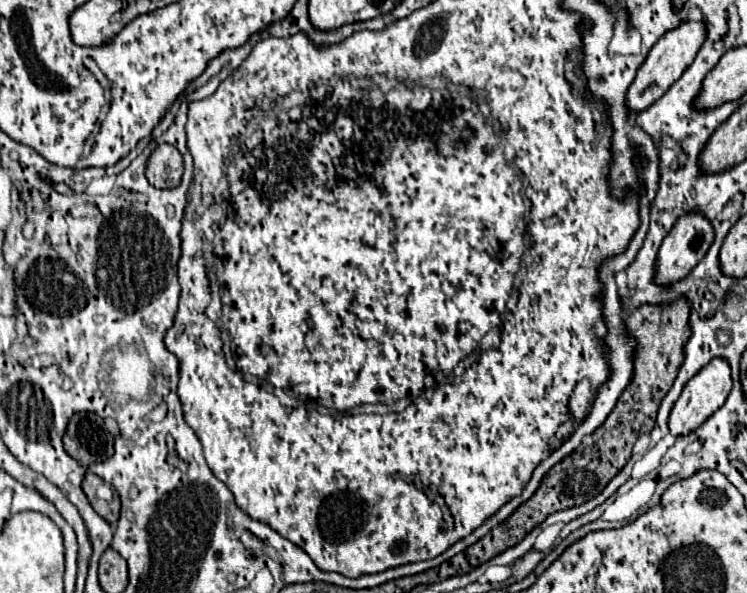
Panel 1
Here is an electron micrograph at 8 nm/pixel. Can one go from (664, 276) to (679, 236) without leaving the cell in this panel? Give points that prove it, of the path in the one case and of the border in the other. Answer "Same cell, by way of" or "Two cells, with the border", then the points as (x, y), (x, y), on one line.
Same cell, by way of (672, 256)

